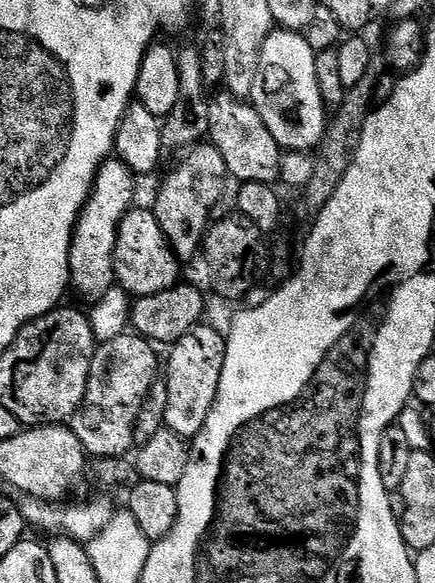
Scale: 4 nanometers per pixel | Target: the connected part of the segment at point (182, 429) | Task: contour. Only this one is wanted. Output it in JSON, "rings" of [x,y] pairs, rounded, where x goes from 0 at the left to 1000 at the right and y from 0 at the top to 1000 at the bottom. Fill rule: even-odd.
{"rings":[[[467,554],[428,568],[428,575],[418,575],[418,581],[393,593],[389,605],[395,607],[386,619],[382,612],[382,631],[372,640],[372,652],[382,657],[379,736],[400,739],[418,751],[446,753],[464,739],[464,732],[474,732],[474,719],[483,719],[483,705],[501,678],[522,593],[520,580]]]}

